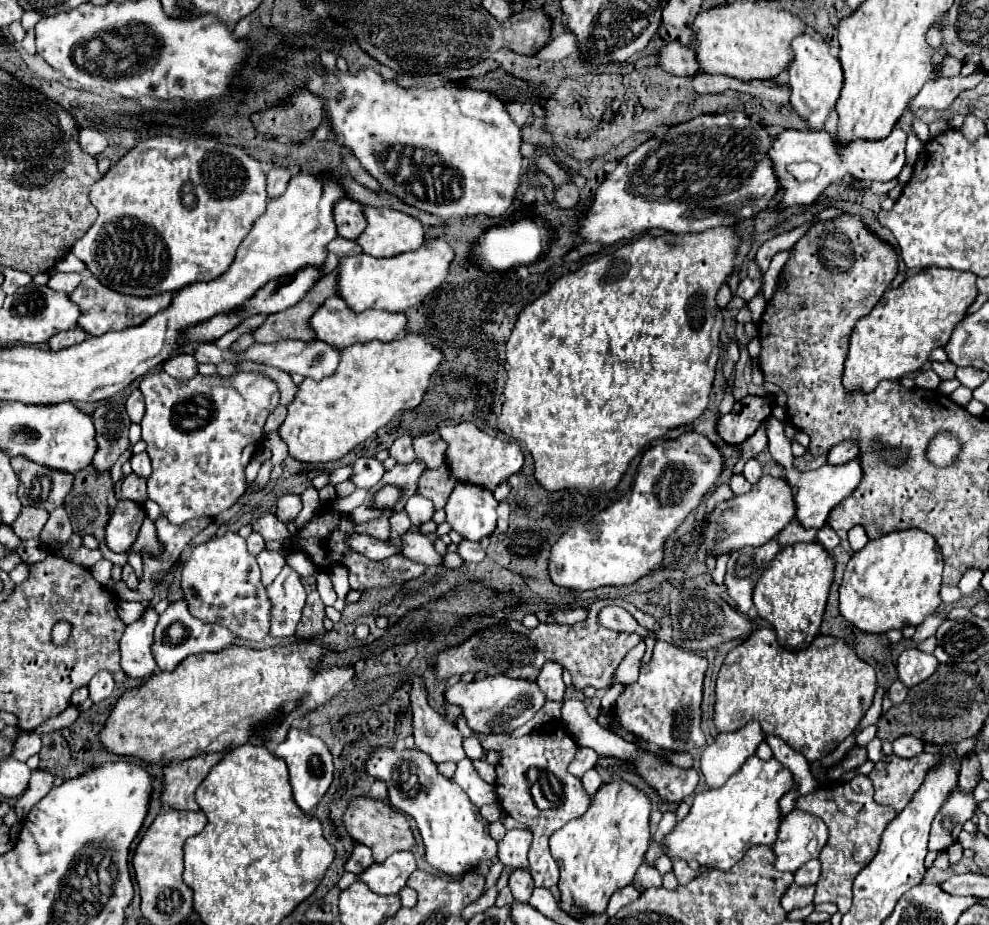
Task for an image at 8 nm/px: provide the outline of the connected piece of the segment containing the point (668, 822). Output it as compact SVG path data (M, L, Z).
M671 811L663 813L663 819L661 819L661 823L659 823L657 831L655 831L655 837L657 837L657 839L651 839L651 841L653 841L653 843L661 843L661 841L663 841L663 837L673 829L673 825L677 825L675 813L671 813Z

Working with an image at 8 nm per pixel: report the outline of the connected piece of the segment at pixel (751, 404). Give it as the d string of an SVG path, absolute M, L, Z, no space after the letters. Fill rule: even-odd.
M747 395L739 401L735 401L733 411L727 415L721 415L717 419L717 435L729 443L739 445L747 437L751 437L763 419L771 415L771 407L775 403L775 397L753 397Z

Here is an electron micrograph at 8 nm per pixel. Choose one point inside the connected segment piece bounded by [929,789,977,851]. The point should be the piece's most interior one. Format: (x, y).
(948, 822)

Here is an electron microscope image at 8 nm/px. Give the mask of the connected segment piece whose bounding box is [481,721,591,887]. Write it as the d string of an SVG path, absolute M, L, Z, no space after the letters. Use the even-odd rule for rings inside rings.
M551 721L529 735L523 737L513 737L511 733L503 735L487 735L481 741L485 751L497 751L499 753L499 763L495 765L495 787L497 787L497 797L499 805L507 815L511 815L515 821L527 823L533 831L533 843L529 847L529 865L531 865L531 877L537 887L553 887L559 881L559 867L553 865L553 857L549 853L549 837L553 831L563 827L567 821L581 817L591 799L581 787L581 779L573 777L567 773L567 765L573 761L577 753L577 743L573 737L567 733L565 725L561 721ZM527 769L539 769L551 789L551 807L541 811L537 809L533 797L531 797L531 785L525 777Z

